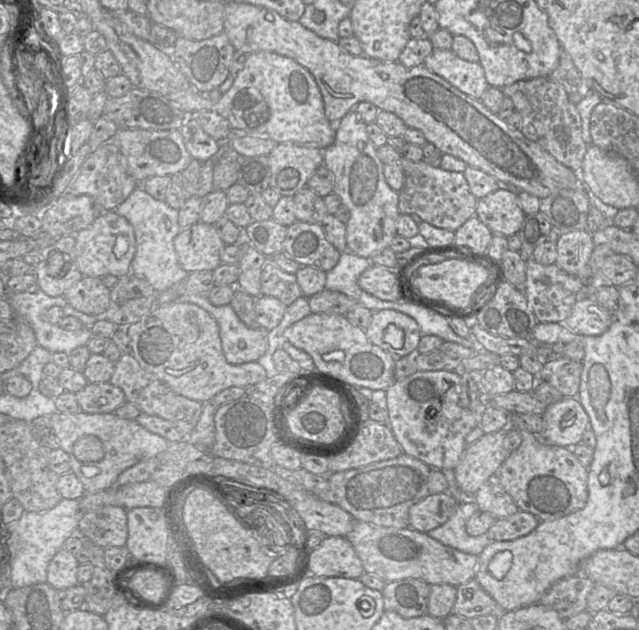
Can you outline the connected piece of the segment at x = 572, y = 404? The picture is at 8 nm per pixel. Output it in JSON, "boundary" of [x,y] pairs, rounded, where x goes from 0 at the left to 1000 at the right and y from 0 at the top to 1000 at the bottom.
{"boundary":[[[881,630],[847,659],[850,679],[837,689],[854,706],[895,711],[922,679],[922,662],[903,630]]]}

